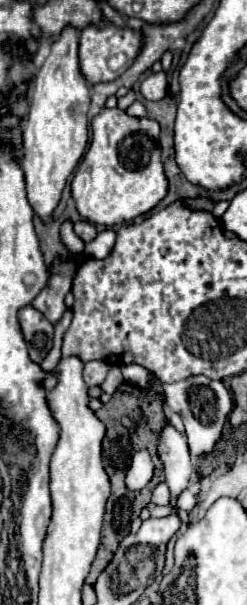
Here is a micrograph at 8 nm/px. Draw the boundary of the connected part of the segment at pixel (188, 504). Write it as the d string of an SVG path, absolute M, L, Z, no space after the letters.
M187 489L185 493L181 493L181 497L179 497L177 505L179 505L187 515L191 515L191 513L193 513L193 509L195 509L195 497L193 497L193 493L191 493L189 489Z

